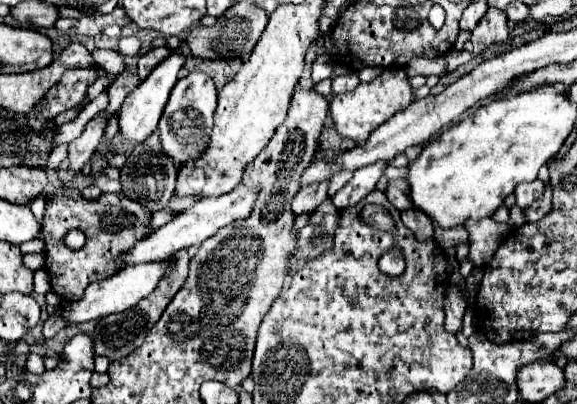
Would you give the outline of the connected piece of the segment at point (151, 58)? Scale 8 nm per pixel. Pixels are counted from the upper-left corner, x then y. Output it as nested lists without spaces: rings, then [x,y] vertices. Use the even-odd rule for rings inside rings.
[[[161,46],[161,48],[153,48],[153,50],[145,52],[145,54],[141,54],[141,56],[139,56],[139,64],[137,64],[137,74],[139,74],[139,78],[141,78],[141,80],[147,78],[147,74],[151,74],[151,70],[159,64],[159,60],[167,58],[169,52],[171,52],[171,50],[169,50],[167,46]]]

